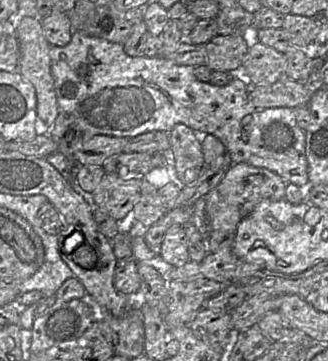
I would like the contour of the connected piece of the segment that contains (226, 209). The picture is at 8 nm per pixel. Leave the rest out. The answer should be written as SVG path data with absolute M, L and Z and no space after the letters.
M232 163L217 186L204 197L209 231L234 234L238 224L263 200L279 201L285 197L287 183L276 173L247 163Z

